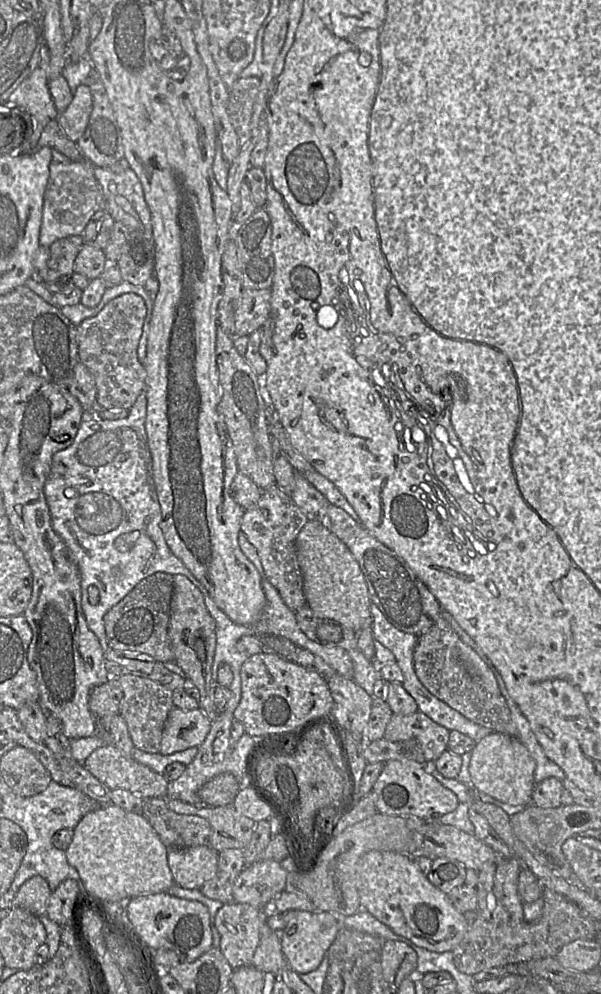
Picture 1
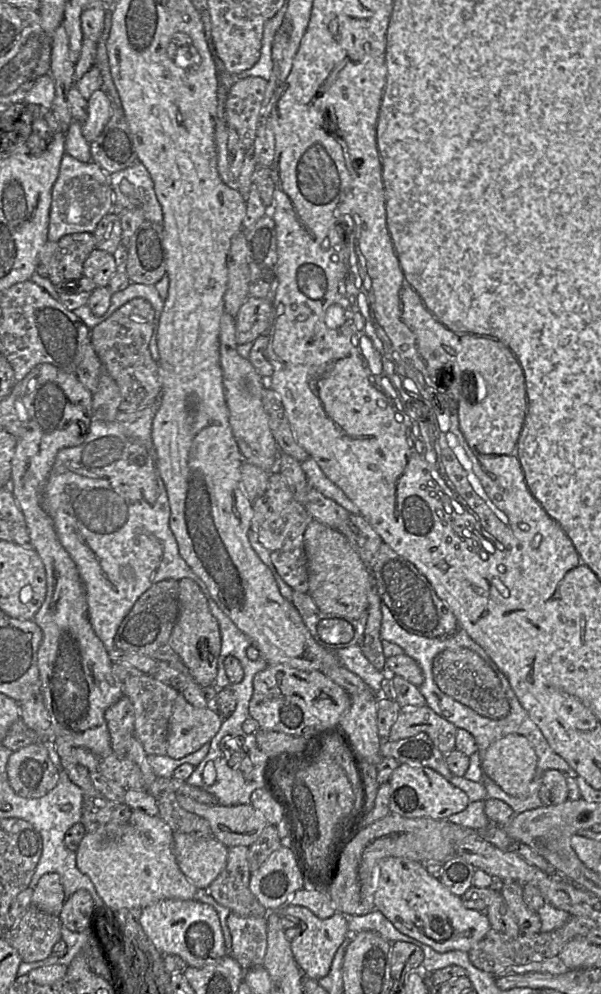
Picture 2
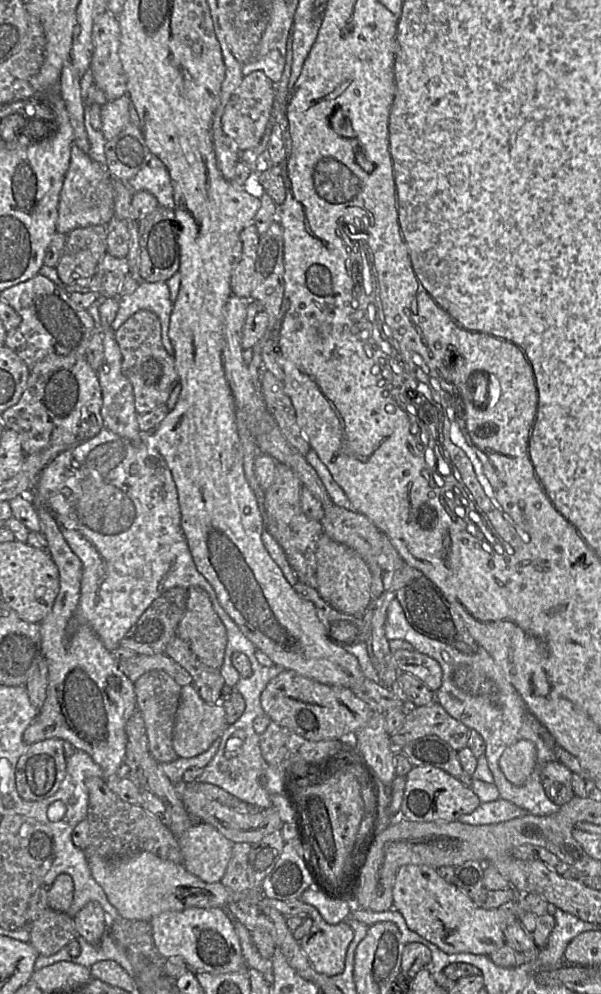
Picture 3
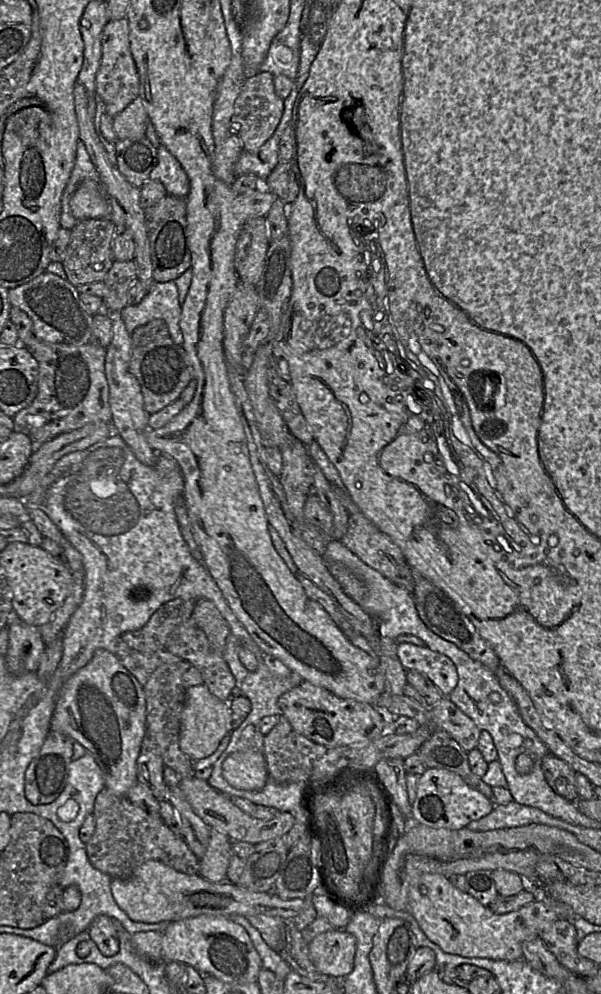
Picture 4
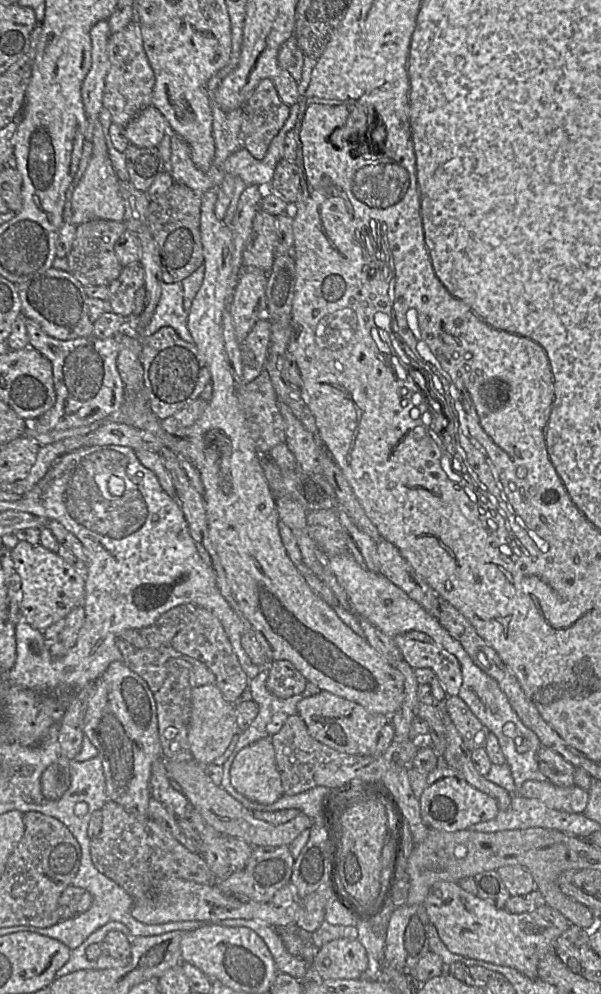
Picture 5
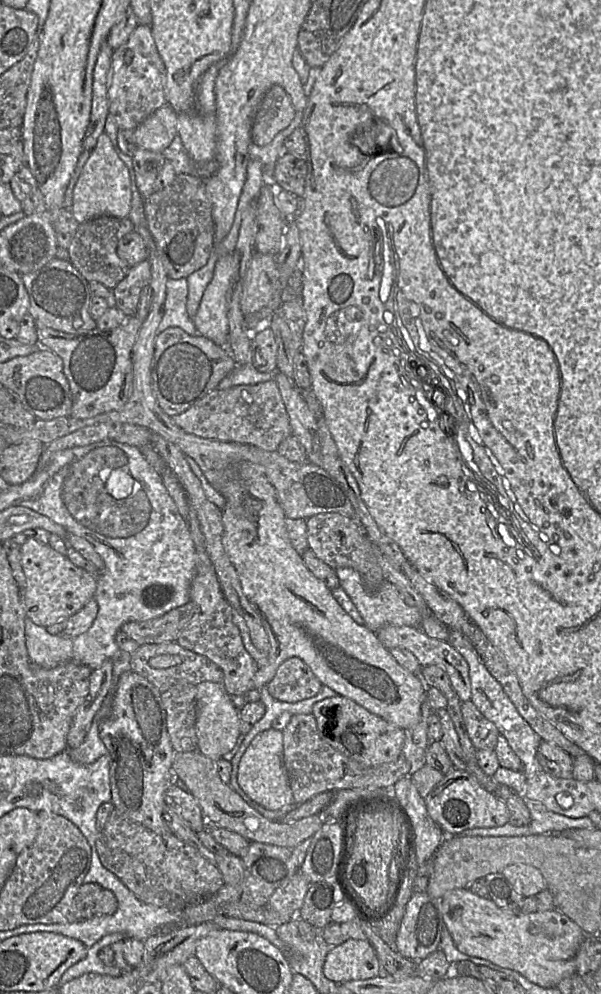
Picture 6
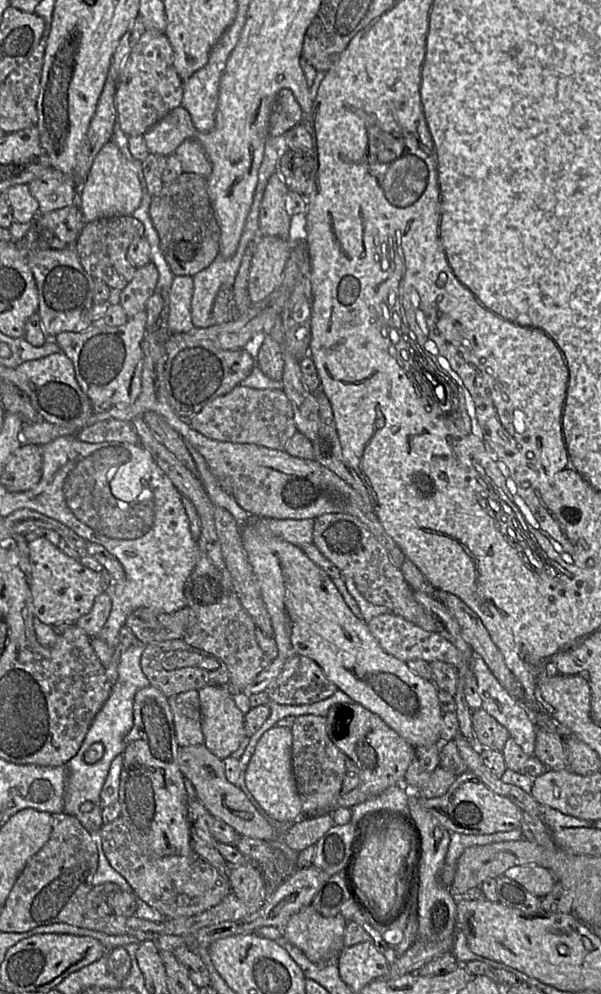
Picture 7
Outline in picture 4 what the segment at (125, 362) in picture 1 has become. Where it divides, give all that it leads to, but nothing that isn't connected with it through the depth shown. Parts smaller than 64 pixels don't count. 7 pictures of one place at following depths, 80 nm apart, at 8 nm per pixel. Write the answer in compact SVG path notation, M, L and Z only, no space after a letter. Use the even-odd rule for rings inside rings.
M161 319L137 327L131 333L131 342L129 371L140 385L145 410L153 414L180 397L193 380L193 368L185 349L172 340L167 324Z

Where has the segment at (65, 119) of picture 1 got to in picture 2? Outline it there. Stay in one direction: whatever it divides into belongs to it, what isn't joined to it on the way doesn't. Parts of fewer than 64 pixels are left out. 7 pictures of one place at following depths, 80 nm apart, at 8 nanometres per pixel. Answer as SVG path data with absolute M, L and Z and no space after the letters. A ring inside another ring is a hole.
M102 90L94 92L88 99L87 118L82 122L82 133L90 143L97 138L112 115L109 97Z

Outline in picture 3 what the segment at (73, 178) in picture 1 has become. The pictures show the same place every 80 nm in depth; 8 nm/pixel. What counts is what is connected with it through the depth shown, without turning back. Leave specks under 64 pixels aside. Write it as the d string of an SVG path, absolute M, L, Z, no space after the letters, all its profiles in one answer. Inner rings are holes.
M72 145L69 168L59 195L56 233L68 234L74 229L106 225L114 217L114 192L111 175L103 164L93 160Z

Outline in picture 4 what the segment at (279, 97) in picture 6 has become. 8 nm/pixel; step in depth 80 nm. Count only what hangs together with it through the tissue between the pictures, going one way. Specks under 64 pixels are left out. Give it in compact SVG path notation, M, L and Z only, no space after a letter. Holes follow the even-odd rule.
M264 71L258 72L243 80L234 102L232 132L240 138L244 150L256 153L276 131L283 112L284 100L276 95L273 75Z

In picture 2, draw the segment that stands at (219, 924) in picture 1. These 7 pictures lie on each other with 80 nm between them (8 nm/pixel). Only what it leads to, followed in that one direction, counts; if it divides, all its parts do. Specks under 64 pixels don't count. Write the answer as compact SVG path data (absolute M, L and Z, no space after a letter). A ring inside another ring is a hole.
M230 912L226 924L231 934L232 956L244 969L262 966L267 949L266 919Z

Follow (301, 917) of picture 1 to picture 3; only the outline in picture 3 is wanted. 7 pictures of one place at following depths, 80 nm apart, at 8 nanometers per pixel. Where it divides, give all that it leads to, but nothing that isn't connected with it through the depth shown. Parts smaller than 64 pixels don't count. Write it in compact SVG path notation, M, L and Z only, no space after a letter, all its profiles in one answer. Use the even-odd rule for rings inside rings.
M262 896L262 902L285 917L299 915L312 920L312 926L309 933L299 941L299 944L315 971L329 977L344 971L347 951L354 937L354 932L347 921L338 924L328 924L313 906L299 899L281 901Z

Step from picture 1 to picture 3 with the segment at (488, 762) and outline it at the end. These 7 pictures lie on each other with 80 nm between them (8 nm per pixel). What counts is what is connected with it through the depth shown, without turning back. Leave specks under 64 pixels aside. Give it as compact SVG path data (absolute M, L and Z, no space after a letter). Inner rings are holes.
M529 740L508 746L499 759L499 768L513 785L523 785L536 765L536 748Z

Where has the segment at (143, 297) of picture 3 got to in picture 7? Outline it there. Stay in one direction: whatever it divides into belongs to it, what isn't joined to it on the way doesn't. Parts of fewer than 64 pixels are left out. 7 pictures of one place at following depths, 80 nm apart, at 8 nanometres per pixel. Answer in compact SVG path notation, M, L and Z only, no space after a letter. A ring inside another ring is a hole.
M175 276L169 290L168 329L171 333L188 333L195 326L191 317L193 276Z

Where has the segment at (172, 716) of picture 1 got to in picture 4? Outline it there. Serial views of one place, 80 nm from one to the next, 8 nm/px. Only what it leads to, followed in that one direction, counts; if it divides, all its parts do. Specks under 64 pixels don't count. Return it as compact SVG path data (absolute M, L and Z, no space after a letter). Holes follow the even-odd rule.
M204 684L186 689L179 734L179 747L184 754L193 761L208 757L231 730L231 709L228 702L214 696Z

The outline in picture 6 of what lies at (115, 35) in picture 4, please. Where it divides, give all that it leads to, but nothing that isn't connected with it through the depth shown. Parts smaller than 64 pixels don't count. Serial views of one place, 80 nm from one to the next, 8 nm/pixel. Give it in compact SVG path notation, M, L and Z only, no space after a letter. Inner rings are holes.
M138 25L128 41L113 51L112 82L108 89L109 114L119 130L134 130L150 114L167 105L166 68L157 50L151 28Z

